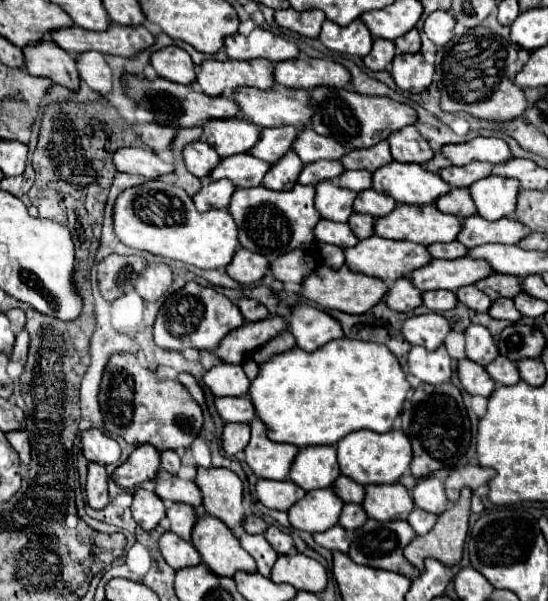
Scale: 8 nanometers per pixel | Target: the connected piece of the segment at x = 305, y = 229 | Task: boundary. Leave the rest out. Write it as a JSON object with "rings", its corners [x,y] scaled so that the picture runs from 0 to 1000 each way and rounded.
{"rings":[[[536,306],[533,316],[511,316],[511,319],[482,309],[431,313],[416,339],[416,353],[423,356],[434,376],[438,409],[471,419],[478,426],[500,429],[540,413],[566,416],[569,403],[577,403],[569,379],[573,369],[584,366],[584,356],[573,346],[573,309]]]}

